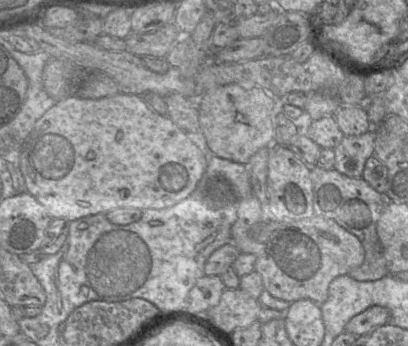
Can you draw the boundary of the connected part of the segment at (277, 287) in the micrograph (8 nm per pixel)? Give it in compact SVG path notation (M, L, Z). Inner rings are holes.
M254 194L244 198L231 227L231 241L240 253L254 254L254 270L273 297L289 303L310 299L321 305L328 297L330 283L362 265L365 250L359 238L331 218L314 214L293 221L262 222L262 210Z

